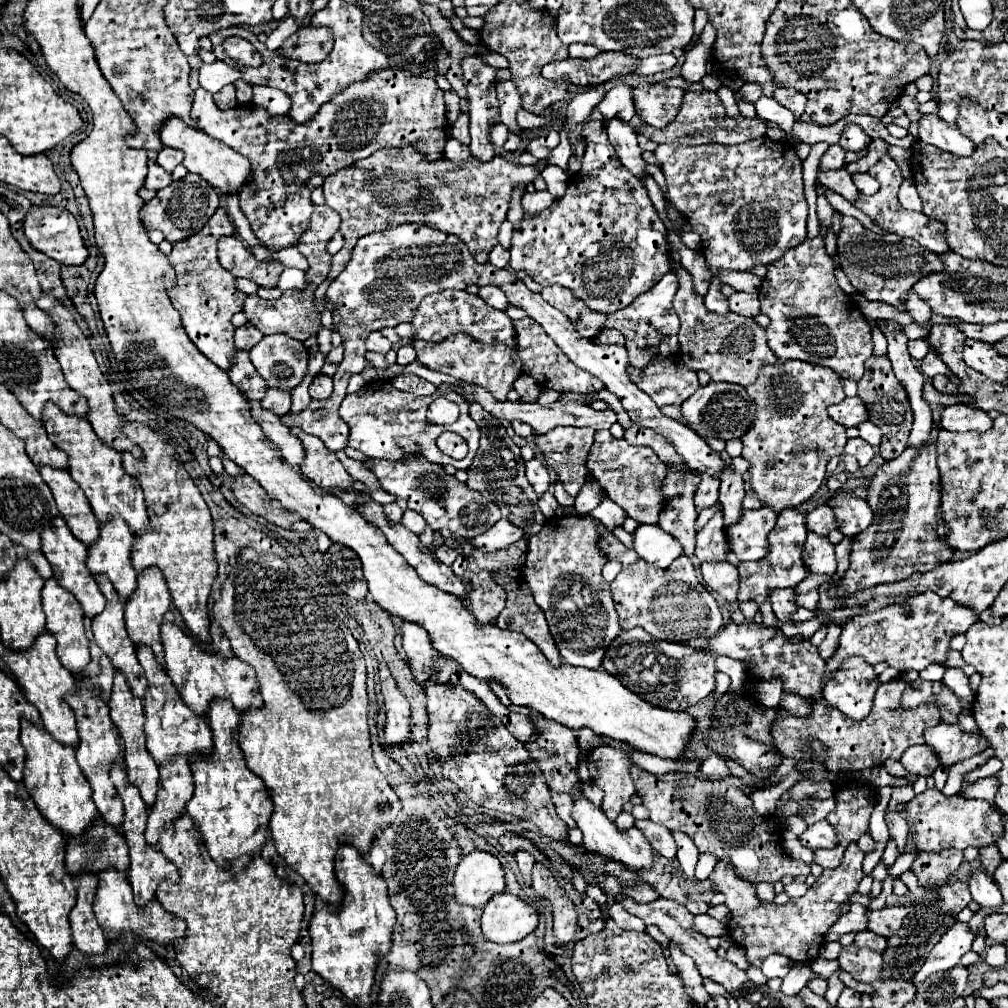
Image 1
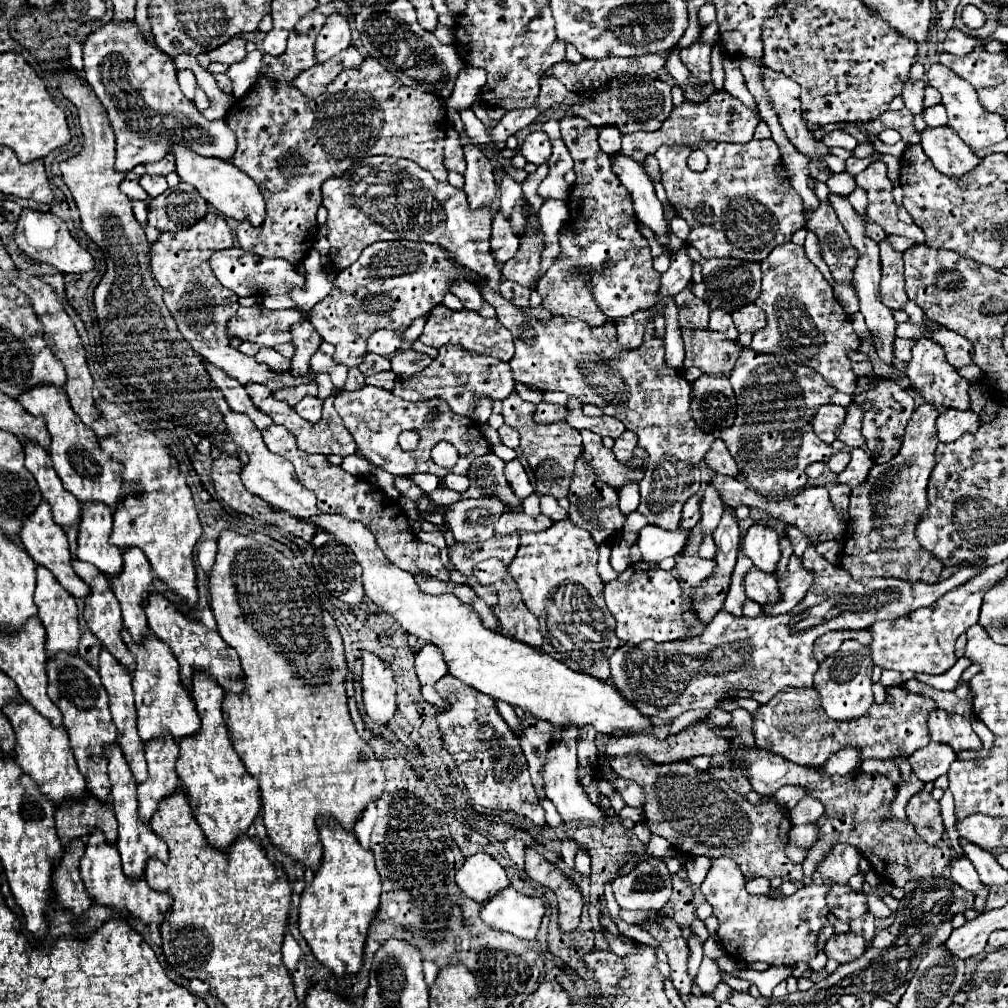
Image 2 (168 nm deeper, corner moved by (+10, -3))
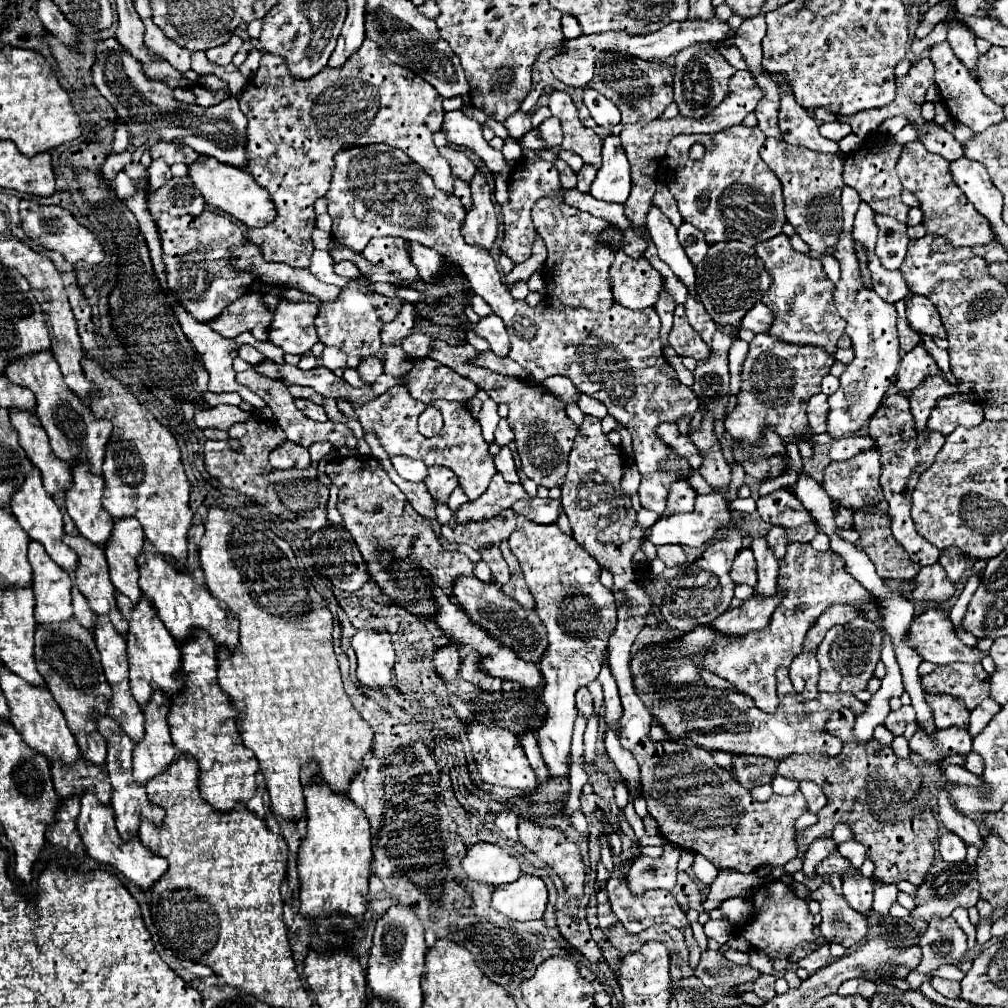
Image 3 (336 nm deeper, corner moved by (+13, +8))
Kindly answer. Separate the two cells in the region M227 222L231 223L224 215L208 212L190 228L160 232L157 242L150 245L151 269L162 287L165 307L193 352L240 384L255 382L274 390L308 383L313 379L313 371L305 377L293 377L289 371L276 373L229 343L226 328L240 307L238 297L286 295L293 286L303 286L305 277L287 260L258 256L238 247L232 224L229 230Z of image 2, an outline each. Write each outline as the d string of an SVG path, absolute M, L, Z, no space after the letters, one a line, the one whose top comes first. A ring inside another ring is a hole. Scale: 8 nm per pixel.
M208 212L203 219L198 220L197 224L190 228L181 229L178 232L160 232L157 242L150 245L151 269L154 279L162 287L165 307L171 312L171 317L175 319L177 329L181 332L185 341L188 342L190 348L193 349L193 352L199 355L204 363L220 368L222 372L225 372L230 378L239 381L240 384L244 385L255 382L274 390L308 383L308 381L313 379L313 371L305 377L293 377L289 371L276 373L269 369L269 366L256 362L254 357L243 354L229 343L230 336L228 336L226 328L230 318L240 307L237 303L238 297L234 292L230 292L228 288L220 284L209 262L211 255L213 255L216 249L229 248L235 244L232 224L229 230L227 222L231 223L229 218L224 217L224 215Z
M237 244L225 249L216 249L209 259L220 284L234 292L237 297L256 295L286 295L293 286L303 286L305 277L296 271L296 268L287 260L273 257L266 258L247 252Z

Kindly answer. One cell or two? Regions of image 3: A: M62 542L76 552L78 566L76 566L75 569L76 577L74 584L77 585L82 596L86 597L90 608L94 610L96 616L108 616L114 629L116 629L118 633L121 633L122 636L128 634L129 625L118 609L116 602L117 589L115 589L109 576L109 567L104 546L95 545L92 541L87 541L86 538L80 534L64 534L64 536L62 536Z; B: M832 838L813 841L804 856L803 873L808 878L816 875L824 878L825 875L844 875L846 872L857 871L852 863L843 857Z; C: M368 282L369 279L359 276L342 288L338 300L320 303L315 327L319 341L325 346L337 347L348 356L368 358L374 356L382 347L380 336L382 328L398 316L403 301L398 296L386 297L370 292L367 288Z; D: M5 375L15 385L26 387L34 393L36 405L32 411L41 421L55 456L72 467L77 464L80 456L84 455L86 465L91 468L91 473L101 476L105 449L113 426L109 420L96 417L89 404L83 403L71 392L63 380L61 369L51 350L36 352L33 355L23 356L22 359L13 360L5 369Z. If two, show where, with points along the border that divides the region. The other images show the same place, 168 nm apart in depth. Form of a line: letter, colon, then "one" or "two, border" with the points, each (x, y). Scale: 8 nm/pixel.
A: one
B: two, border (835, 850), (815, 865), (814, 870), (817, 874)
C: one
D: one

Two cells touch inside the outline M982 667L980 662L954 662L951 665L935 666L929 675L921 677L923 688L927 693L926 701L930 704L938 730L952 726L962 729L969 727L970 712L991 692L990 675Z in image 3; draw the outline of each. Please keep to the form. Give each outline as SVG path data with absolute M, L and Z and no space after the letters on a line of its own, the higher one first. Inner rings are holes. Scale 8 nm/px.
M954 662L951 665L935 666L929 675L921 677L927 694L948 694L964 701L972 711L991 692L990 675L978 663Z
M926 694L926 701L930 704L938 730L952 726L962 729L969 727L971 711L962 699L948 694Z

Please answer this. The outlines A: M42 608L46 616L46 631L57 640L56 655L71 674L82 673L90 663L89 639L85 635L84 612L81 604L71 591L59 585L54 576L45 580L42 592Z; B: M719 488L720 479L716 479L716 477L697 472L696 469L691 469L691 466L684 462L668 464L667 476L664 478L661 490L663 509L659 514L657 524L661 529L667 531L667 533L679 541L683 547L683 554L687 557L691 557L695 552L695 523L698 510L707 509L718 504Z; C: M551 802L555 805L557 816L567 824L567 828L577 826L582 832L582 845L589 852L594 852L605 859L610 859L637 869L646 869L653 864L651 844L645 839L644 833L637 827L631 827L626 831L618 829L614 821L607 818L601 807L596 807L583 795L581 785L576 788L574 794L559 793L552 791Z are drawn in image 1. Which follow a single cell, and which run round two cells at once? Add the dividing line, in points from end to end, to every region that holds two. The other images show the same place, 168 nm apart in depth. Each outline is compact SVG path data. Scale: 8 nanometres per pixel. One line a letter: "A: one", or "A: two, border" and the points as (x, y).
A: one
B: two, border (698, 472), (700, 480), (693, 496), (694, 507), (697, 510)
C: two, border (571, 795), (573, 804), (570, 817), (576, 825)

